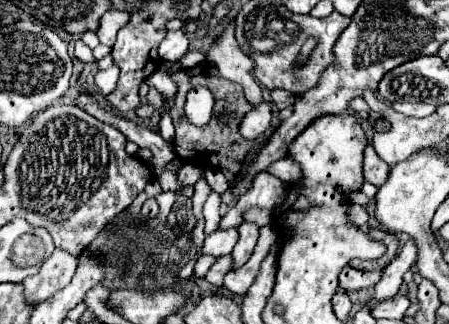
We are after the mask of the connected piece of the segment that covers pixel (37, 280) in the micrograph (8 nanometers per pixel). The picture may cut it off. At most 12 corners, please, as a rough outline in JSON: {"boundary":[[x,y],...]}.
{"boundary":[[57,248],[39,274],[23,280],[33,306],[71,282],[77,258]]}

